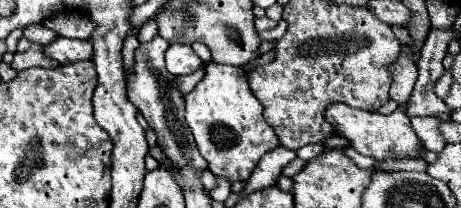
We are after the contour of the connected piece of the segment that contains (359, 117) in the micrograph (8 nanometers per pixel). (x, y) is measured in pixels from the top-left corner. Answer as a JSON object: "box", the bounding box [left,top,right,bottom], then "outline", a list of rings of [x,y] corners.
{"box":[325,102,423,160],"outline":[[[343,102],[329,104],[325,108],[325,120],[333,126],[337,136],[343,136],[349,140],[349,144],[363,156],[373,156],[377,160],[387,160],[387,158],[419,158],[423,156],[421,140],[415,136],[409,116],[407,116],[407,104],[401,104],[393,114],[383,116],[379,112],[367,112],[367,110],[357,110],[351,108]]]}

